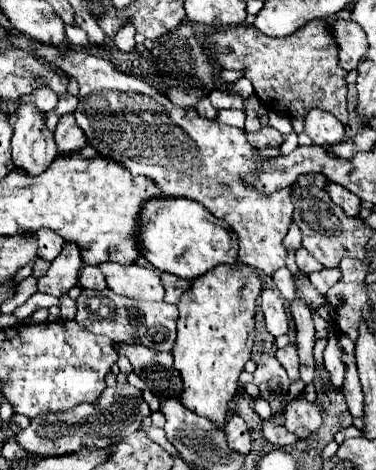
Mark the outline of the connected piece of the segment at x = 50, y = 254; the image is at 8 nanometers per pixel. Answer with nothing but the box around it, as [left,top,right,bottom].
[36,228,64,262]

